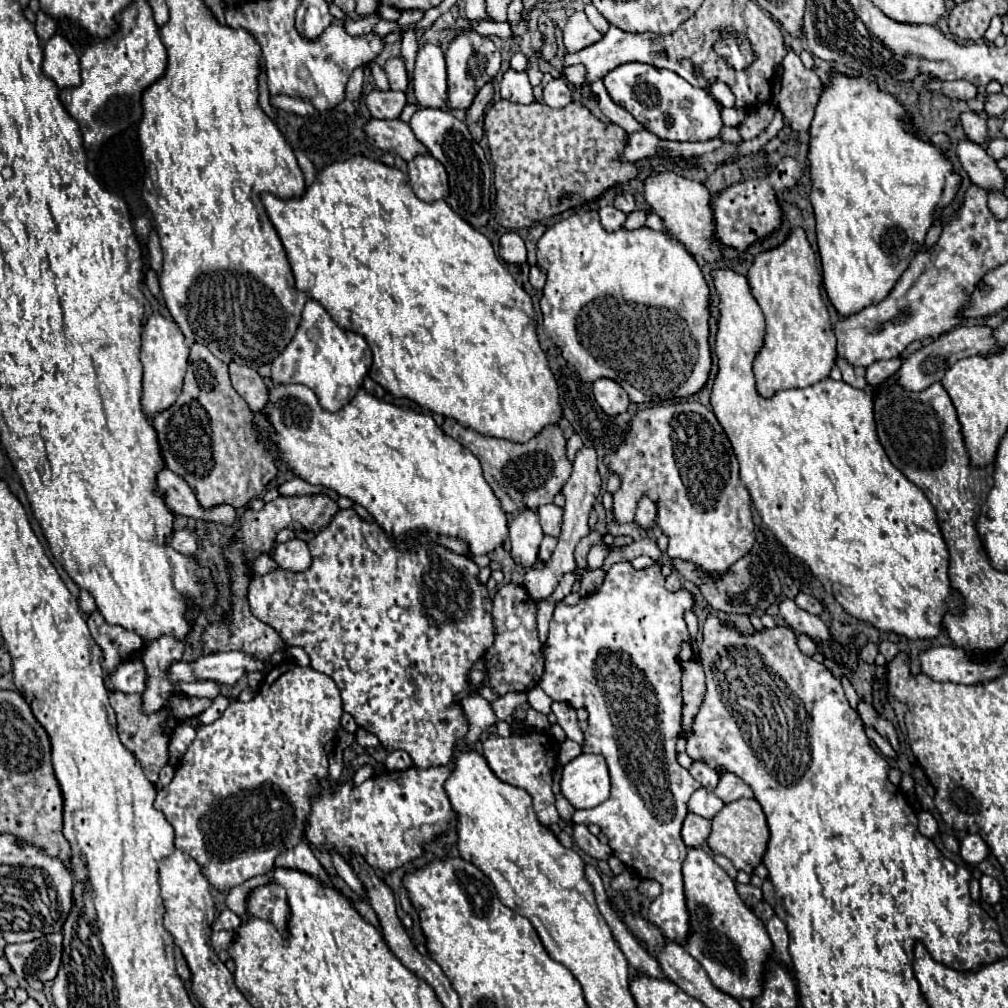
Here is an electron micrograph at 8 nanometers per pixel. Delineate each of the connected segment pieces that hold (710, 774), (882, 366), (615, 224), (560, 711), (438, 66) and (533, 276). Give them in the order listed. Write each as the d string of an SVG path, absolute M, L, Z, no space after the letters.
M698 760L692 762L690 774L692 774L694 780L698 780L708 790L714 790L718 786L718 780L720 780L720 776L718 776L718 772L714 768L710 768L710 766L706 766L704 762L698 762Z
M901 358L878 361L866 368L865 378L868 384L878 385L892 375L900 366Z
M606 206L606 208L599 209L600 222L602 222L602 228L606 232L614 232L614 230L620 230L624 220L626 220L626 214L616 210L614 206Z
M554 702L554 704L552 704L552 712L556 714L558 724L560 724L562 730L566 732L566 736L568 736L570 740L582 744L582 742L584 742L584 734L582 734L580 726L578 726L576 710L574 710L570 704L566 704L566 702Z
M424 44L414 66L416 100L426 108L446 108L446 64L438 44Z
M532 266L530 268L530 284L536 288L536 290L542 290L544 288L544 282L546 282L546 272L538 266Z

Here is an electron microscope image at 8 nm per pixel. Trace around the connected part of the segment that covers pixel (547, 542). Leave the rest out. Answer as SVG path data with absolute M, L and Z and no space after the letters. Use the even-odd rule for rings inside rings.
M544 536L542 540L542 546L540 546L540 554L538 558L546 564L550 558L552 558L552 552L554 552L554 546L558 544L558 538L550 538L550 536Z

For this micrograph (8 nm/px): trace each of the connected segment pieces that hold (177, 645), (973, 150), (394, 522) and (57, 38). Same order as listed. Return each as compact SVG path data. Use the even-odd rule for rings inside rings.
M162 636L162 638L148 644L148 648L146 648L144 656L142 656L142 662L146 666L146 690L142 692L142 712L144 714L158 712L174 696L174 686L172 686L170 678L166 678L166 670L170 670L170 666L182 658L184 648L186 648L186 642L178 642L172 636Z
M960 140L956 144L956 154L962 168L968 172L970 180L986 190L1004 190L1004 174L998 170L996 162L986 154L984 146L970 140Z
M302 384L270 388L270 404L266 410L274 426L272 440L282 452L282 462L310 484L332 488L340 496L364 506L386 534L398 540L410 540L410 532L450 536L466 542L474 556L488 556L506 544L508 518L490 484L484 480L478 458L446 436L432 416L382 402L364 390L358 390L342 410L326 412L320 408L316 394Z
M54 34L54 38L50 38L46 42L42 70L48 78L52 78L56 82L58 88L78 86L78 82L80 82L80 62L78 62L74 48L70 46L70 42L64 36Z

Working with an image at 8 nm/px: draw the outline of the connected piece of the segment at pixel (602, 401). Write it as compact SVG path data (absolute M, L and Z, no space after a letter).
M610 378L596 380L592 384L592 392L594 392L594 398L600 404L600 408L610 416L622 414L630 404L630 398L628 398L626 390L618 382L614 382Z

